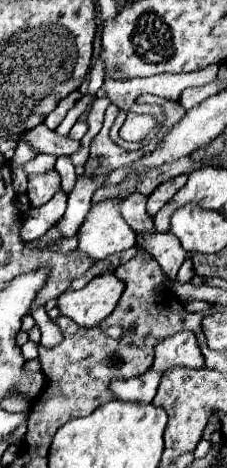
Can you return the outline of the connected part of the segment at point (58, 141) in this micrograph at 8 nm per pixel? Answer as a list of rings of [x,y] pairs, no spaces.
[[[43,123],[37,125],[37,129],[29,129],[29,133],[21,135],[21,141],[25,141],[35,153],[71,155],[79,149],[79,141],[71,141],[65,137],[55,135],[55,131],[49,131]]]

